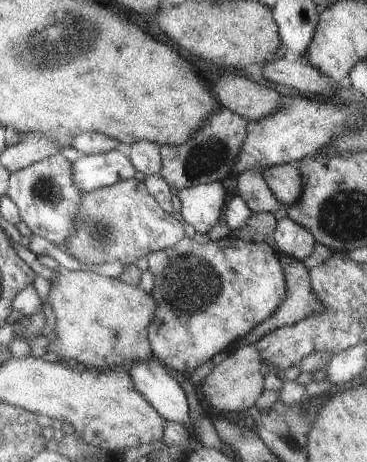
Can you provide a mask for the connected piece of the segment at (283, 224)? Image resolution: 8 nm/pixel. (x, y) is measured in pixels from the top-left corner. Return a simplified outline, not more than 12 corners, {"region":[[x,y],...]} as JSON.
{"region":[[289,218],[273,231],[277,252],[303,261],[316,244]]}

